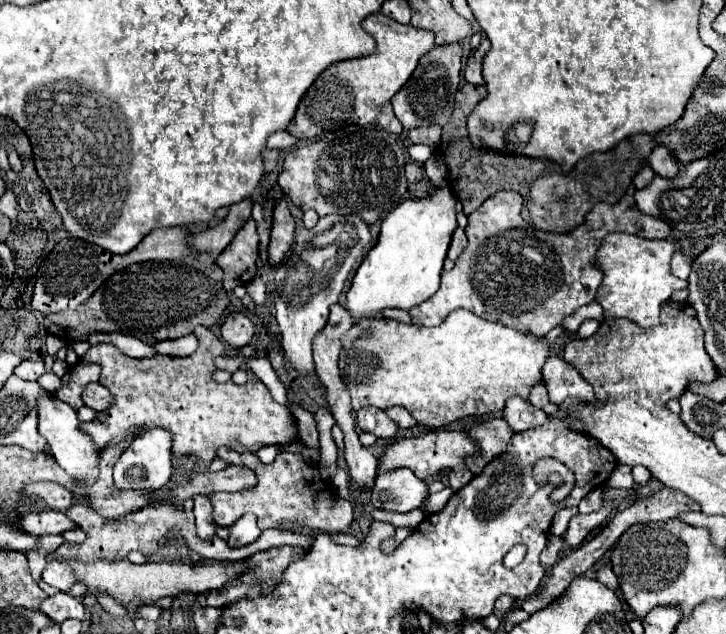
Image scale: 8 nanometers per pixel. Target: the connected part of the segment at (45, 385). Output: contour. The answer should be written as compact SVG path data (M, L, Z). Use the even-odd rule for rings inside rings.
M53 372L43 374L37 382L39 382L39 384L41 384L41 388L43 388L45 392L49 392L49 394L53 394L53 392L57 392L57 388L61 388L61 378L59 378L59 376L55 376Z

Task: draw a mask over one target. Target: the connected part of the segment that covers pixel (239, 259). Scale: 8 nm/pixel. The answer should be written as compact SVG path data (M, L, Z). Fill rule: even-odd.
M251 218L215 260L215 264L225 272L223 276L225 290L233 290L235 286L247 286L253 280L259 256L257 246L259 236L255 230L255 220Z

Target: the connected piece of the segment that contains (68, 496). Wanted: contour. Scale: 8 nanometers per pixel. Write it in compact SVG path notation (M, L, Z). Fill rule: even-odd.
M33 482L27 486L27 496L39 496L51 510L67 510L73 504L73 494L53 482Z

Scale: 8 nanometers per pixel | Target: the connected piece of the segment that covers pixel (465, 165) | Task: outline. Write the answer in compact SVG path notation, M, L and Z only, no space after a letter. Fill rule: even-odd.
M465 84L455 98L455 110L447 126L443 126L443 138L439 144L439 154L445 158L449 166L449 184L455 192L457 200L463 204L463 212L471 214L475 212L489 196L493 196L499 190L515 190L521 196L527 196L531 190L537 174L549 166L549 162L535 160L535 158L523 158L523 156L505 156L489 150L477 150L473 148L469 136L467 136L467 116L471 114L473 106L487 96L485 86L473 86Z

